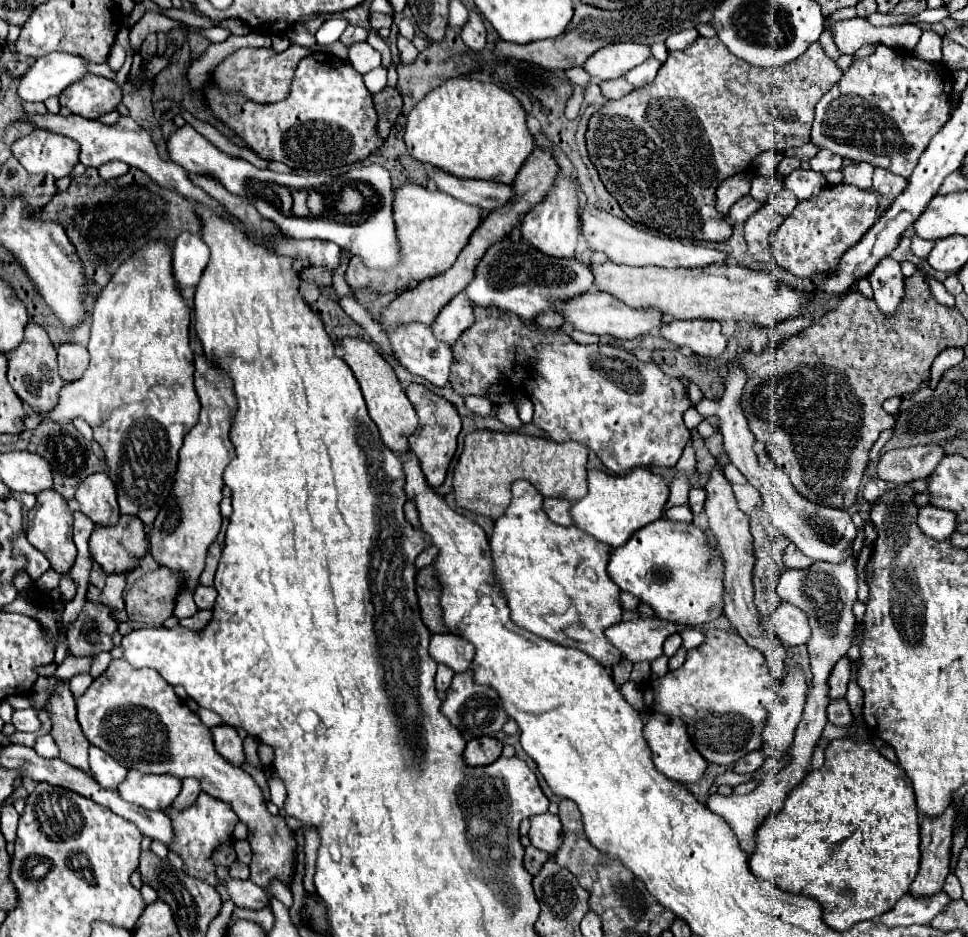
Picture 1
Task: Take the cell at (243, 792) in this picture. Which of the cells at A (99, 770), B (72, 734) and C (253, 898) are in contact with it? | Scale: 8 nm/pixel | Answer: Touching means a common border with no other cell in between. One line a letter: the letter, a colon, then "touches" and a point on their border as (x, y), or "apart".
A: touches (110, 756)
B: touches (80, 725)
C: touches (257, 884)

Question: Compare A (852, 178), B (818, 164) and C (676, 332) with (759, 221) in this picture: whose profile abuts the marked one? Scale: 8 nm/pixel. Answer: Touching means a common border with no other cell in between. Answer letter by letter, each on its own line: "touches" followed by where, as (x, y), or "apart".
A: apart
B: apart
C: apart

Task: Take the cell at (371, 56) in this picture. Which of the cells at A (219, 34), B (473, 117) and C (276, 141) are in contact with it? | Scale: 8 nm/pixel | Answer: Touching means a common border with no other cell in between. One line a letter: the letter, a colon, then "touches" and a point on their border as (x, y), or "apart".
A: apart
B: apart
C: touches (354, 68)

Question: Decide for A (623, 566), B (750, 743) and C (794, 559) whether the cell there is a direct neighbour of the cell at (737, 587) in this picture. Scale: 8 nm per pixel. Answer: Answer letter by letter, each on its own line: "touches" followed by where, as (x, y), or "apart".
A: touches (722, 576)
B: touches (761, 651)
C: apart

